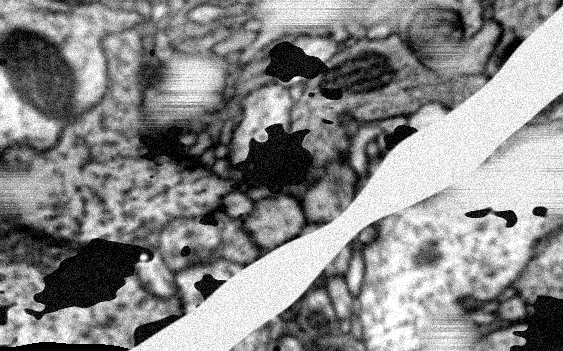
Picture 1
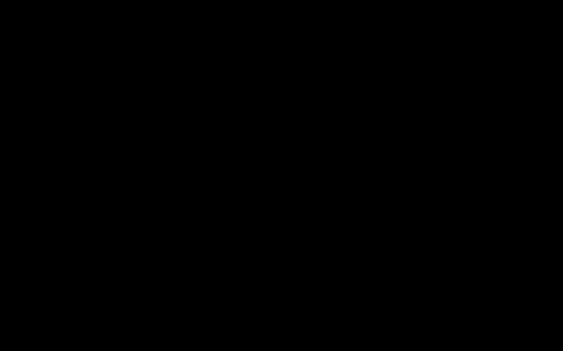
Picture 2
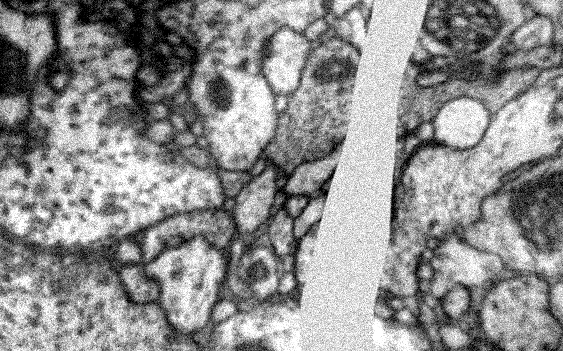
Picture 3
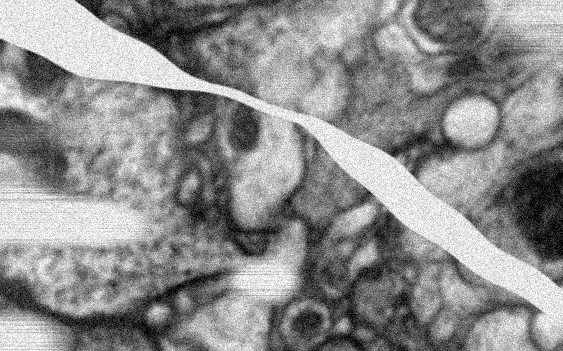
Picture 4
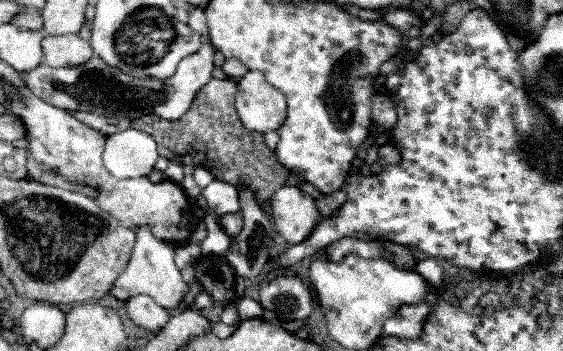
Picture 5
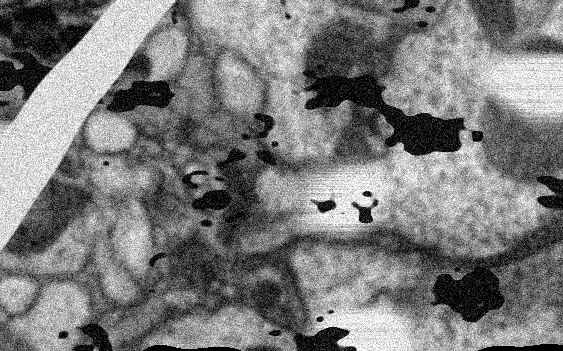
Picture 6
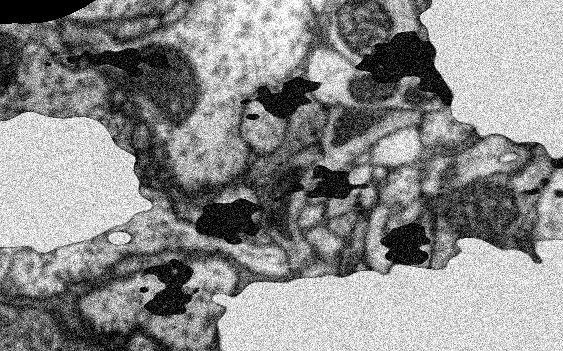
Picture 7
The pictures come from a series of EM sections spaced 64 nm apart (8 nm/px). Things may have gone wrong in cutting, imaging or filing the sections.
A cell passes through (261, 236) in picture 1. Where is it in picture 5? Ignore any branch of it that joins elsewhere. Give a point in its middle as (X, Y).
(294, 213)

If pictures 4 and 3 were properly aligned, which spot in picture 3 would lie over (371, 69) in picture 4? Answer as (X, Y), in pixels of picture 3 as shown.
(332, 55)

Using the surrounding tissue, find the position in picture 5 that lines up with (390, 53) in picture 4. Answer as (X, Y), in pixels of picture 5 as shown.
(201, 69)

